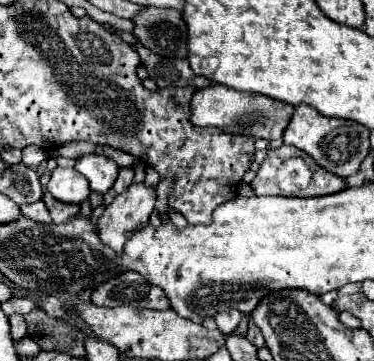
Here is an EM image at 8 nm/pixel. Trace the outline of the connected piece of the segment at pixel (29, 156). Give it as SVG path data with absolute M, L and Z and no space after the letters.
M29 146L23 148L23 164L29 168L39 168L41 162L45 162L49 158L49 154L37 146Z

